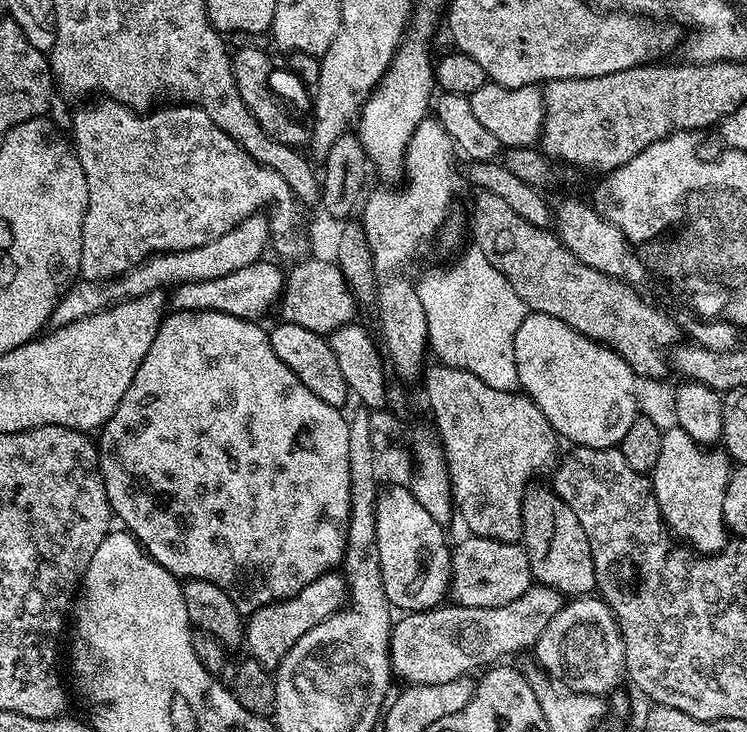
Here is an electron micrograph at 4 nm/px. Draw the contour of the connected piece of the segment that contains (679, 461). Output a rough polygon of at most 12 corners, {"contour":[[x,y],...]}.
{"contour":[[662,432],[650,473],[664,527],[697,554],[726,543],[730,457]]}

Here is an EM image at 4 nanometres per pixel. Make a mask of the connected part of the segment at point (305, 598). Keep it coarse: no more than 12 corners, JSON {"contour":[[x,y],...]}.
{"contour":[[333,570],[256,609],[246,648],[275,670],[308,630],[344,607]]}

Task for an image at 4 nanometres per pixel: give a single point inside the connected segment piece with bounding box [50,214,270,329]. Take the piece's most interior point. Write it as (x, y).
(242, 246)

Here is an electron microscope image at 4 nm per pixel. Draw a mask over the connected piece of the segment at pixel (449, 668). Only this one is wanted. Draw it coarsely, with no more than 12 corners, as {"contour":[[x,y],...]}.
{"contour":[[565,597],[401,615],[391,671],[437,684],[531,649]]}

